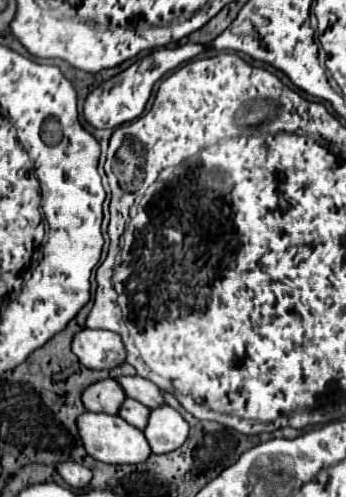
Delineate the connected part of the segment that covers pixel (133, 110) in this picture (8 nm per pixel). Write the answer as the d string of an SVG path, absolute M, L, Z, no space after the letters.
M186 44L182 48L160 48L154 50L150 54L146 54L144 58L136 60L130 68L126 68L122 74L116 74L114 78L106 80L104 84L100 84L96 90L92 90L84 102L84 120L94 126L94 128L116 128L120 124L132 122L136 120L142 112L144 106L152 94L154 84L170 70L174 70L176 66L180 66L182 62L188 62L190 58L198 56L200 52L204 52L206 46L200 44Z

